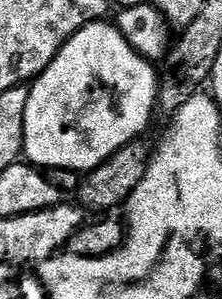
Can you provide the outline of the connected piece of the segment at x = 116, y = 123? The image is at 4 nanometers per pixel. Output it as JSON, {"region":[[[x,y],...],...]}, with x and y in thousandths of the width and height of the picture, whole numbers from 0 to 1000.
{"region":[[[419,70],[347,104],[270,157],[266,181],[203,237],[135,274],[131,344],[113,344],[104,512],[117,535],[198,569],[351,565],[405,572],[473,545],[545,492],[649,455],[680,388],[703,388],[716,261],[703,221],[599,171],[545,117],[532,80]]]}

